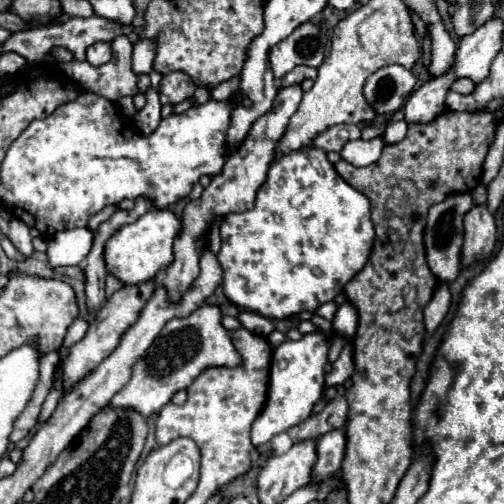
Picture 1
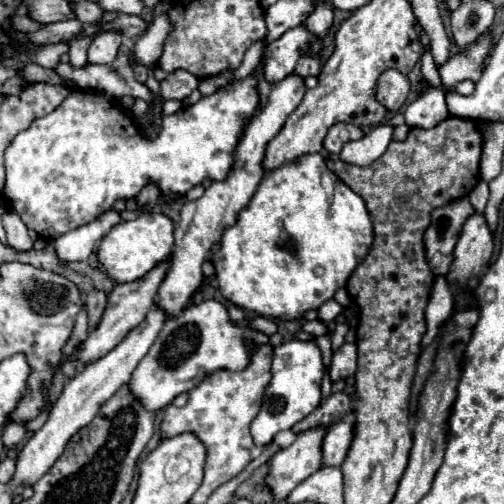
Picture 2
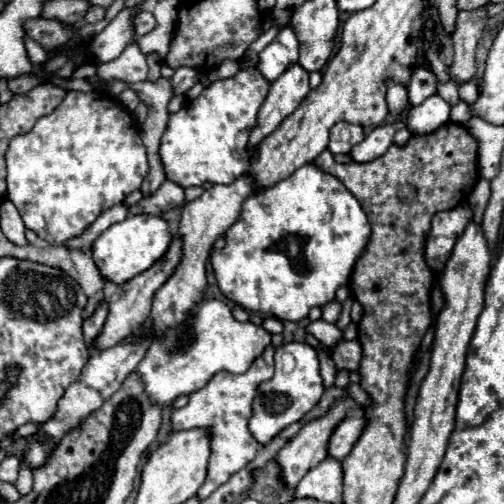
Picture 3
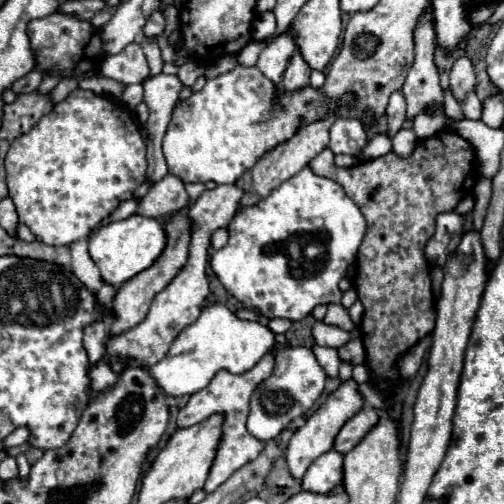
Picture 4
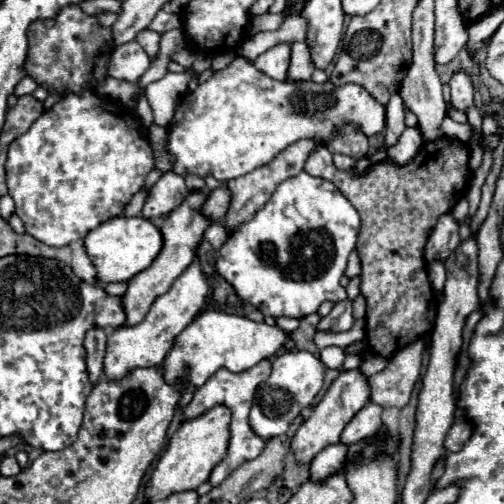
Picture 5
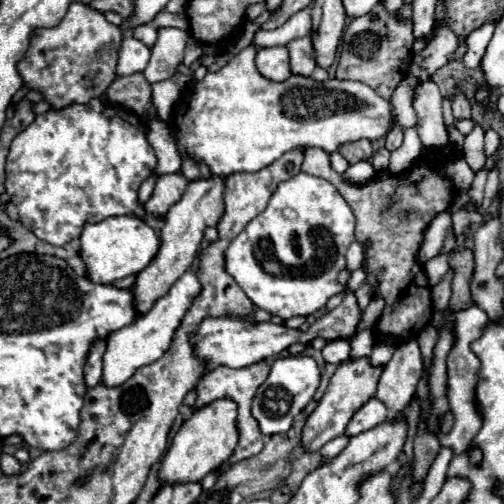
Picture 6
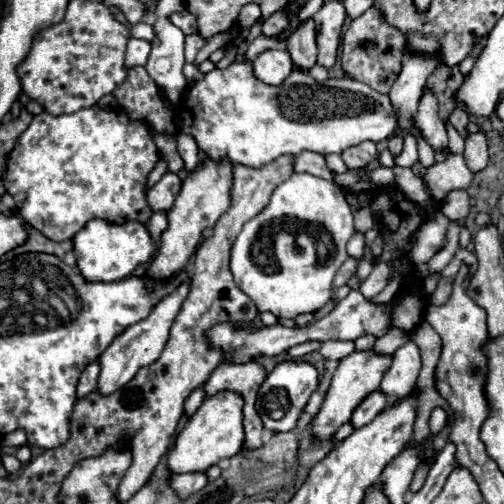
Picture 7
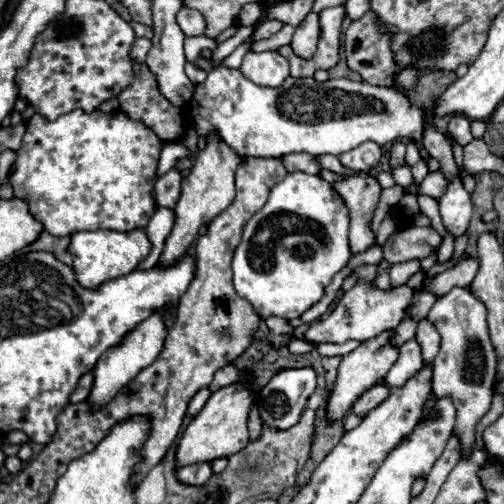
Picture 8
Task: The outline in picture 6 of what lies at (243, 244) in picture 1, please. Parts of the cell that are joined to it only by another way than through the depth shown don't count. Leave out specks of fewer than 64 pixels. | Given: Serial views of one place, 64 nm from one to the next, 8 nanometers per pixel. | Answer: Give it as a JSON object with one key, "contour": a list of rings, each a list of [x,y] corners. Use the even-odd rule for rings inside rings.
{"contour":[[[300,172],[286,182],[280,182],[266,210],[250,220],[248,226],[230,242],[224,252],[224,270],[238,282],[252,304],[272,316],[280,316],[282,320],[292,316],[310,316],[324,308],[328,298],[346,292],[346,286],[338,282],[338,272],[346,266],[344,254],[354,242],[354,224],[356,218],[348,202],[328,180]]]}

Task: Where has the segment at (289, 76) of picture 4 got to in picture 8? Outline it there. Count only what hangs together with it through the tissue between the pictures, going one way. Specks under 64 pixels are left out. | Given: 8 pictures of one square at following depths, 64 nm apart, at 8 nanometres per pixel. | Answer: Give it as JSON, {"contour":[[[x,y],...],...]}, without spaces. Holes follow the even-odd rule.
{"contour":[[[310,12],[304,22],[296,28],[294,32],[294,38],[290,42],[290,48],[294,50],[296,56],[304,58],[304,60],[310,60],[316,52],[316,42],[318,42],[318,36],[320,36],[320,26],[318,26],[318,14]]]}

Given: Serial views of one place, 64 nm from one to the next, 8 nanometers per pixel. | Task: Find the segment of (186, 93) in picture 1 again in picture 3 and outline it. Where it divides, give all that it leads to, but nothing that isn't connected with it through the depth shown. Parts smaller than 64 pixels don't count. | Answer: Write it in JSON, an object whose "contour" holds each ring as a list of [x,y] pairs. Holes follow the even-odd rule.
{"contour":[[[176,68],[170,82],[172,82],[172,90],[174,90],[176,96],[186,94],[198,82],[198,70],[194,70],[194,68]]]}

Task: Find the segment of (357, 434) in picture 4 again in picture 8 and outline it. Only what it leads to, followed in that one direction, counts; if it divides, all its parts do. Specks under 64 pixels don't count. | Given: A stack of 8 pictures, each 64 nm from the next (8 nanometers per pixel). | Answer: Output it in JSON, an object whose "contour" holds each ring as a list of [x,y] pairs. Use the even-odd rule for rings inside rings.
{"contour":[[[380,382],[380,384],[376,384],[374,388],[370,388],[368,392],[364,392],[360,398],[358,398],[358,402],[354,404],[354,408],[352,408],[352,412],[356,414],[356,416],[360,416],[360,418],[366,418],[376,406],[380,406],[386,398],[388,398],[388,388],[384,388],[384,382]]]}

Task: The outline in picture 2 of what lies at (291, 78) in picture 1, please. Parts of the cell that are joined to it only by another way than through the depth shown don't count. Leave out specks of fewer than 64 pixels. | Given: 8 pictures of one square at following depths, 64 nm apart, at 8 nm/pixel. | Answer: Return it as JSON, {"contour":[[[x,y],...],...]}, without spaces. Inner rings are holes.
{"contour":[[[300,58],[300,64],[296,64],[294,74],[300,78],[308,78],[308,76],[318,76],[320,72],[320,58]]]}

